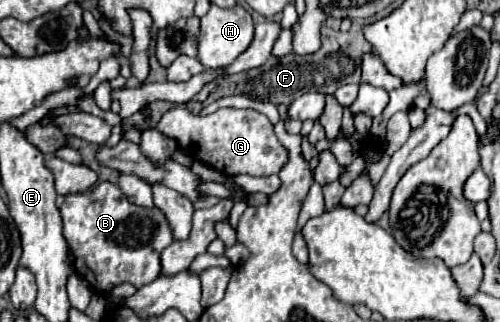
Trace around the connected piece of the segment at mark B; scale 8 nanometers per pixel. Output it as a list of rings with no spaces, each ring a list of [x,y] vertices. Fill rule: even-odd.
[[[99,183],[91,191],[67,195],[61,217],[75,271],[87,279],[97,293],[107,293],[117,283],[145,285],[155,281],[161,271],[159,255],[173,243],[165,215],[157,207],[145,209],[129,203],[113,183]]]

